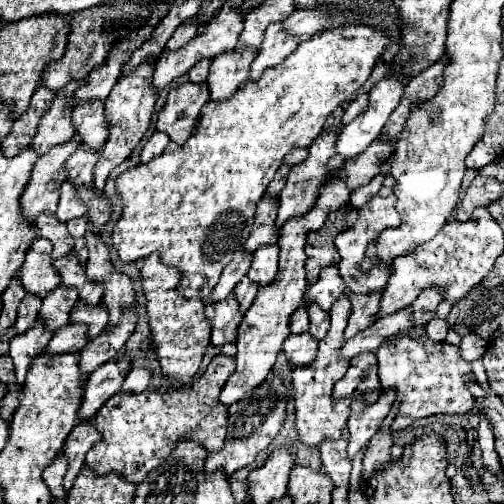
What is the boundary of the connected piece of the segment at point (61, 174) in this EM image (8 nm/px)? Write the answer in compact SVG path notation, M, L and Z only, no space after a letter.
M74 136L60 146L50 148L34 166L30 184L22 194L22 214L28 220L34 220L40 212L56 212L60 198L60 184L66 180L66 160L78 148Z

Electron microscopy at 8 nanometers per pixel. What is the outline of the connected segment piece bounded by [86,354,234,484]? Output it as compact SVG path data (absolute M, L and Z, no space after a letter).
M218 354L212 358L212 362L208 364L206 372L194 380L192 384L184 384L184 392L180 390L162 390L162 388L152 388L148 386L144 392L116 392L96 414L94 424L102 434L102 440L98 440L94 444L94 448L88 452L86 456L86 466L98 470L100 474L108 474L108 472L120 472L124 478L140 484L146 480L148 472L152 472L154 468L158 468L168 456L170 452L176 448L176 444L182 438L190 438L200 442L208 452L218 452L222 450L224 438L226 438L226 428L228 428L228 408L220 402L220 390L226 384L228 376L234 372L234 358L226 356L226 354Z

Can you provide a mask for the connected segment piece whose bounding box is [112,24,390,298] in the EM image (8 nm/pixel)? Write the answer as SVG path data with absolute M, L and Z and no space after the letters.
M344 24L344 26L338 26L334 30L322 30L318 32L314 38L308 38L304 42L298 44L298 48L286 58L282 60L282 64L274 66L274 68L266 68L266 72L262 72L262 76L254 82L254 80L248 80L246 84L240 84L238 90L234 92L234 96L230 96L228 100L224 102L206 102L202 106L202 112L200 112L200 122L194 130L194 134L188 138L186 144L174 144L170 142L168 148L162 152L162 156L150 160L150 164L140 164L136 168L130 168L126 170L124 174L118 176L116 180L116 188L118 188L118 194L122 196L122 202L124 202L124 212L122 212L122 218L116 222L114 226L114 232L112 232L112 244L114 248L118 250L122 262L136 262L144 256L148 256L150 252L160 252L162 256L162 262L166 266L174 266L182 272L182 282L180 282L180 288L178 292L182 292L184 298L202 298L202 296L208 296L212 292L212 288L218 284L218 278L224 270L224 266L232 260L232 254L246 242L246 236L250 236L250 224L254 224L254 208L258 204L258 200L264 196L270 180L274 178L282 158L294 150L294 148L308 148L316 136L322 132L324 128L324 122L326 118L346 100L350 100L350 96L354 96L358 92L358 88L370 78L374 66L380 62L384 50L388 48L390 44L390 36L388 32L380 30L380 28L374 28L374 26L366 26L366 24Z

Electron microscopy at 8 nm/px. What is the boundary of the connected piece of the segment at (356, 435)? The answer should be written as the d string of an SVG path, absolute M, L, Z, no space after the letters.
M382 392L380 398L374 404L364 402L362 398L352 402L352 414L348 420L348 432L350 432L350 444L348 444L348 456L352 458L362 446L370 442L370 438L378 432L378 426L388 416L394 402L394 392Z

